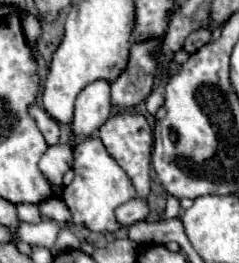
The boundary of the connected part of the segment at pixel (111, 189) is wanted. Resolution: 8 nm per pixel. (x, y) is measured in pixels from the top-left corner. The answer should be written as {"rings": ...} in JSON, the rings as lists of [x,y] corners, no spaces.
{"rings":[[[98,136],[84,138],[74,146],[74,180],[70,186],[64,188],[62,200],[72,212],[72,224],[84,226],[90,232],[118,232],[124,226],[118,226],[118,220],[114,218],[114,210],[136,196],[136,190],[126,176],[126,172],[110,158],[110,152],[106,146],[102,146],[102,140]]]}

